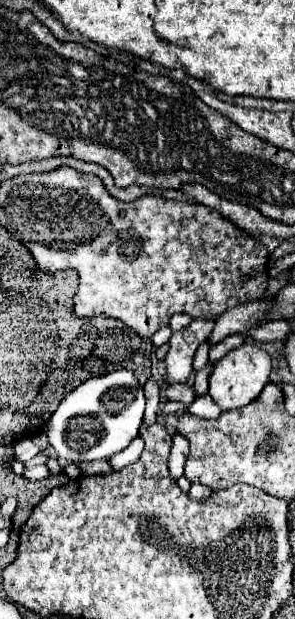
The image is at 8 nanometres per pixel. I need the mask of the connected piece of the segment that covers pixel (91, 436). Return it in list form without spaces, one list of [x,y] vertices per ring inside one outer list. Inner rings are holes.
[[[118,369],[80,383],[46,421],[44,433],[50,447],[62,459],[72,463],[108,459],[110,455],[124,451],[138,435],[144,417],[144,405],[144,389],[136,375],[128,369]]]

